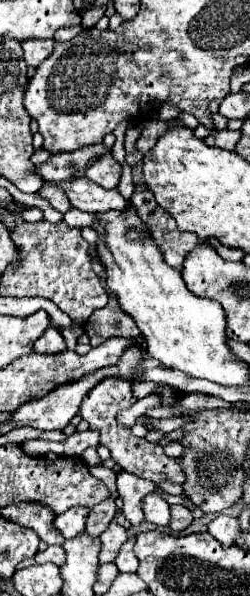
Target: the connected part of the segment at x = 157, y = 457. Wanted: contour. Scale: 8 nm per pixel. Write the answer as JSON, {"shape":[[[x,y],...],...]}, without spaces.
{"shape":[[[110,377],[110,379],[104,379],[102,383],[98,383],[82,401],[82,407],[80,407],[80,415],[82,419],[90,425],[92,431],[98,431],[100,433],[100,445],[108,447],[110,449],[110,455],[112,459],[128,473],[134,473],[142,479],[148,479],[156,485],[164,483],[164,481],[170,481],[170,483],[178,483],[182,485],[186,475],[182,471],[182,465],[180,465],[180,459],[172,459],[164,453],[164,447],[160,443],[148,443],[146,439],[140,439],[136,435],[132,435],[130,427],[124,427],[120,423],[116,423],[116,415],[124,409],[130,409],[134,403],[136,403],[136,395],[132,391],[132,382],[124,381],[124,379],[116,379],[116,377]]]}

